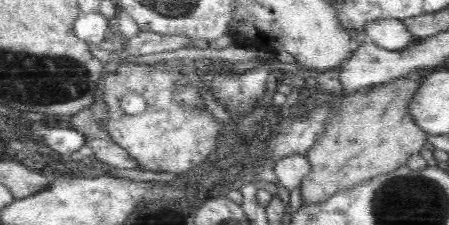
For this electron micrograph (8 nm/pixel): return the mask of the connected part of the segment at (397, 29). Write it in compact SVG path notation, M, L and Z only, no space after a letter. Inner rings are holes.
M395 18L373 20L367 26L363 26L363 32L368 41L387 50L401 50L416 42L404 21Z

